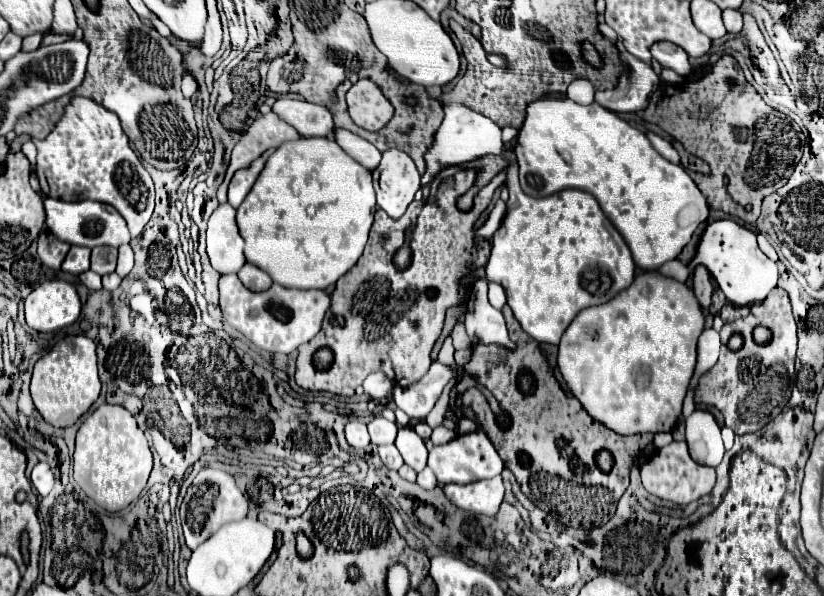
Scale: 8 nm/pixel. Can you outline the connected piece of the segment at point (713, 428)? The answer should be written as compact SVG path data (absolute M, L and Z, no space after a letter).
M695 410L685 420L685 434L691 458L703 466L717 466L723 458L723 440L715 416L707 410Z

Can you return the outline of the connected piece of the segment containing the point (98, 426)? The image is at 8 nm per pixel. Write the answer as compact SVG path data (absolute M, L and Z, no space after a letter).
M103 404L85 418L77 432L73 478L83 492L109 513L119 512L143 492L153 468L153 456L143 430L123 406Z

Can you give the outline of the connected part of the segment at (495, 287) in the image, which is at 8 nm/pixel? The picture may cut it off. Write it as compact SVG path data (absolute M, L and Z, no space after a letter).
M495 282L489 284L489 302L493 307L499 308L499 310L507 302L504 289L499 284L495 284Z

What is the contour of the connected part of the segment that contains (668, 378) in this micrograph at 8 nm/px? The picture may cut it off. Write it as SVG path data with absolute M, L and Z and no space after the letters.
M639 272L629 288L601 306L583 308L563 332L557 352L557 368L583 410L605 428L621 436L641 432L673 432L681 416L683 398L697 362L697 340L705 328L705 314L695 292L661 272Z

